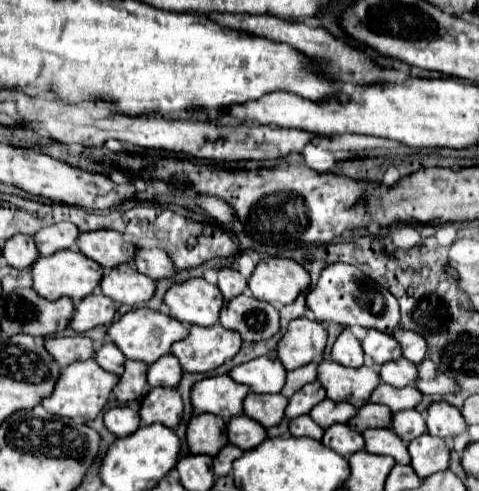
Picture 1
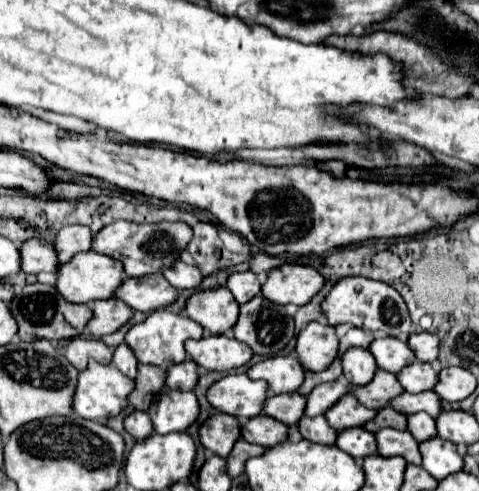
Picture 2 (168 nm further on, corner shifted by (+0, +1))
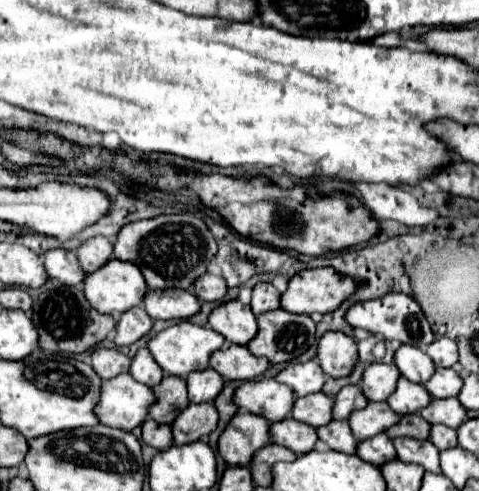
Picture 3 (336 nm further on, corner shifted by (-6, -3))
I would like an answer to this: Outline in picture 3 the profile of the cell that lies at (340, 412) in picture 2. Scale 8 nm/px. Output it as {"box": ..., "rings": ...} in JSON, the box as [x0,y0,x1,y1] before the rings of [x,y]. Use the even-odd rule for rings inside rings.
{"box":[348,402,398,442],"rings":[[[368,402],[366,408],[354,410],[354,414],[348,418],[348,426],[358,442],[384,432],[396,422],[398,414],[394,414],[386,402]]]}

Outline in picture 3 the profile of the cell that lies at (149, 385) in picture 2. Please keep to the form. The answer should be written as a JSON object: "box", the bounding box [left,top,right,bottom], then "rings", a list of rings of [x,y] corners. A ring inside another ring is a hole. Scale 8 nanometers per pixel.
{"box":[148,376,188,424],"rings":[[[164,376],[162,382],[152,390],[156,404],[150,406],[148,416],[160,424],[172,424],[178,412],[188,406],[186,380],[182,376]]]}

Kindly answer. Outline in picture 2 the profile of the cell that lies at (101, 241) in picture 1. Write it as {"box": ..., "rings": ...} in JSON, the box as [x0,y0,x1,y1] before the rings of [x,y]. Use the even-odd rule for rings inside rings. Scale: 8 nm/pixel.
{"box":[92,222,192,278],"rings":[[[112,222],[110,226],[104,226],[92,242],[92,250],[112,256],[116,260],[120,260],[124,264],[126,276],[130,278],[142,278],[146,274],[154,274],[154,272],[162,272],[172,268],[178,258],[180,252],[186,250],[186,246],[192,240],[192,228],[186,222],[156,222],[156,224],[136,224],[136,222]]]}

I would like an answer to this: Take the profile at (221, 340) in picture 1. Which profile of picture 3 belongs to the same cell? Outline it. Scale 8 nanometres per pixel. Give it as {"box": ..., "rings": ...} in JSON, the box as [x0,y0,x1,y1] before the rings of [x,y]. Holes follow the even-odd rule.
{"box":[210,344,268,380],"rings":[[[230,344],[210,356],[210,368],[224,376],[224,380],[250,380],[268,368],[268,360],[256,358],[246,346]]]}

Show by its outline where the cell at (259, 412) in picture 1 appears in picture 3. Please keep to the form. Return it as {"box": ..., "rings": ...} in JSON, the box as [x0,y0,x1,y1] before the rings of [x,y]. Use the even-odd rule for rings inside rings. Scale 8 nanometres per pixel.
{"box":[290,392,334,426],"rings":[[[322,392],[308,394],[304,398],[296,398],[290,416],[298,422],[304,422],[308,426],[324,426],[332,420],[332,404],[334,400],[328,398]]]}

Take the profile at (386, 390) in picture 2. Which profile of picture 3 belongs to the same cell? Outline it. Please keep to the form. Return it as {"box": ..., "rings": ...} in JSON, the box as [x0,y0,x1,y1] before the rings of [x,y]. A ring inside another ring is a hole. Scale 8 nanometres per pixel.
{"box":[386,378,432,414],"rings":[[[398,378],[398,386],[394,390],[394,394],[390,394],[390,398],[386,400],[392,410],[396,414],[410,414],[410,412],[418,412],[424,406],[428,406],[432,400],[432,396],[424,390],[422,384],[414,384],[406,378]]]}

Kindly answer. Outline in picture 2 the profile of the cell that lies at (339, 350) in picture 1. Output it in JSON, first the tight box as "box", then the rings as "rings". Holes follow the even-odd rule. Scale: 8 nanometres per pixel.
{"box":[342,348,378,386],"rings":[[[350,348],[342,356],[342,366],[344,366],[344,378],[352,386],[366,386],[378,370],[378,364],[372,358],[370,350],[362,350],[362,348]]]}

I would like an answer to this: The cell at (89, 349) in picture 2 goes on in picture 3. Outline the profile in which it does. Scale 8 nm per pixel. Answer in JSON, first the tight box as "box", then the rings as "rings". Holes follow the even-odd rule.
{"box":[92,348,130,378],"rings":[[[98,348],[92,352],[92,368],[94,372],[102,378],[114,378],[116,374],[128,372],[130,368],[130,358],[126,354],[122,354],[120,350],[108,350],[108,348]]]}

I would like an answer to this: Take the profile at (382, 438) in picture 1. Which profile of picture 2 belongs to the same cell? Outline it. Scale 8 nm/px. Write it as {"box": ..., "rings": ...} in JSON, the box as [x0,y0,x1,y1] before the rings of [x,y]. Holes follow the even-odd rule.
{"box":[376,428,422,466],"rings":[[[384,428],[384,430],[376,432],[376,440],[378,440],[378,454],[380,456],[402,456],[410,464],[416,464],[416,466],[422,464],[418,442],[412,438],[410,432]]]}

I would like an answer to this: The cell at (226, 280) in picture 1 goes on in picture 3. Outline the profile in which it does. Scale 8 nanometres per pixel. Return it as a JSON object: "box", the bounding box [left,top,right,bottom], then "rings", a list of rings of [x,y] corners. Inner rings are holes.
{"box":[250,282,280,314],"rings":[[[258,282],[252,290],[252,302],[250,302],[254,314],[274,310],[280,306],[280,292],[268,284],[268,282]]]}

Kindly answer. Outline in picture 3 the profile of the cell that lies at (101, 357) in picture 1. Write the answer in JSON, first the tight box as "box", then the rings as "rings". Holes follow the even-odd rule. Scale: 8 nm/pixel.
{"box":[130,348,162,386],"rings":[[[140,348],[136,352],[136,356],[132,358],[130,364],[130,374],[134,380],[146,384],[146,386],[156,386],[162,380],[162,370],[160,366],[154,362],[152,354],[148,352],[148,348]]]}

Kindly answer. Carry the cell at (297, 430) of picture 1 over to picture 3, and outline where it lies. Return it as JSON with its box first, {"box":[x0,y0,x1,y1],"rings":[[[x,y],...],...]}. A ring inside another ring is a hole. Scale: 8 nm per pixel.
{"box":[316,420,356,454],"rings":[[[332,420],[326,426],[316,428],[316,434],[318,434],[318,440],[322,440],[328,448],[332,448],[336,452],[354,454],[354,450],[356,450],[356,440],[346,422]]]}

